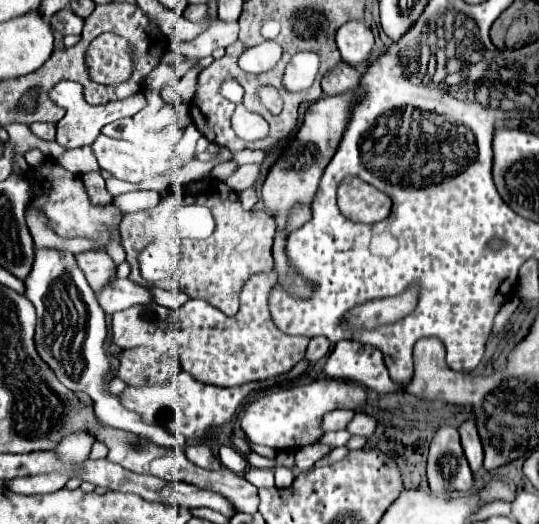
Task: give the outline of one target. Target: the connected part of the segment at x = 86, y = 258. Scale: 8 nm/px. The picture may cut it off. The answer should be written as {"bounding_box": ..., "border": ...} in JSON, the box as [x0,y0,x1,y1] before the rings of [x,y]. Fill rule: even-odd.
{"bounding_box":[75,251,115,293],"border":[[[85,251],[75,257],[79,269],[83,269],[83,275],[87,277],[87,283],[91,285],[93,293],[99,293],[103,285],[107,285],[109,277],[115,273],[115,263],[107,253],[99,251]]]}

